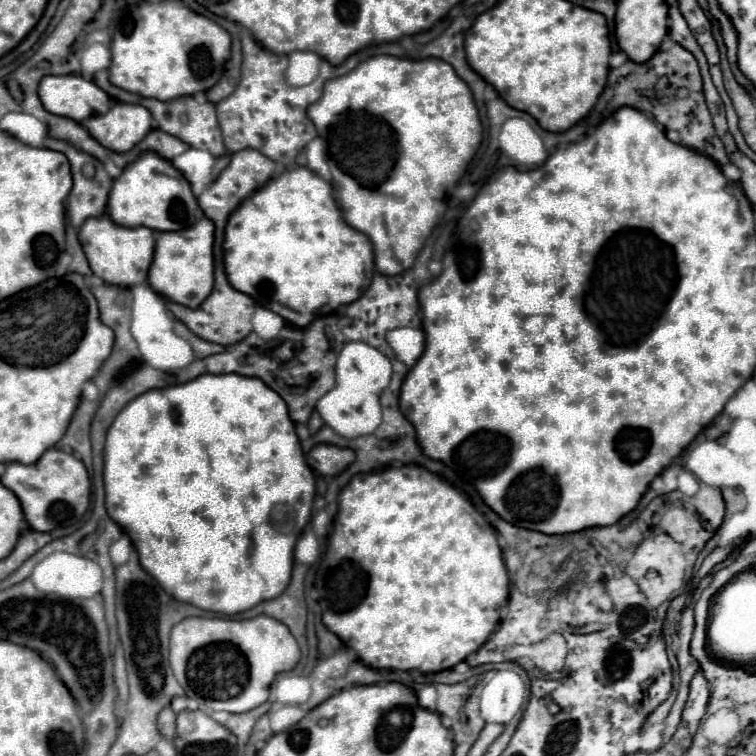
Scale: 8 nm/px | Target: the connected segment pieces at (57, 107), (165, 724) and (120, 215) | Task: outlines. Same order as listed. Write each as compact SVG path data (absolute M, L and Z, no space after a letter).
M82 74L44 76L38 88L44 108L52 114L62 114L82 122L92 114L106 114L112 98Z
M168 706L166 710L162 710L162 712L158 714L158 730L160 730L160 734L162 734L164 738L172 740L172 738L174 738L174 726L176 726L176 714L174 714L174 710Z
M146 150L140 152L140 156L114 180L108 200L108 214L120 226L146 226L166 232L192 226L200 214L200 206L182 172L176 170L170 160L152 150Z

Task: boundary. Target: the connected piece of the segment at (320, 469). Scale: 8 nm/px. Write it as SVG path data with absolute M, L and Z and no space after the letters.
M316 444L308 454L310 454L310 460L314 462L314 470L324 476L340 474L356 458L354 450L338 448L332 444Z

